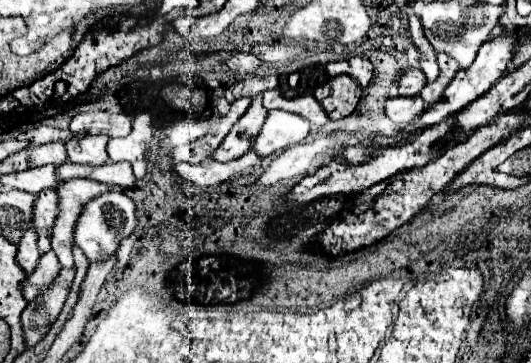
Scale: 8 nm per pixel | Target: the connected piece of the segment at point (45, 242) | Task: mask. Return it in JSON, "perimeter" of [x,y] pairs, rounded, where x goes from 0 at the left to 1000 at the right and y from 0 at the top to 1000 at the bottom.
{"perimeter":[[[79,523],[64,556],[64,628],[72,639],[75,700],[94,689],[94,628],[102,623],[102,595],[109,584],[109,540],[102,523]]]}

